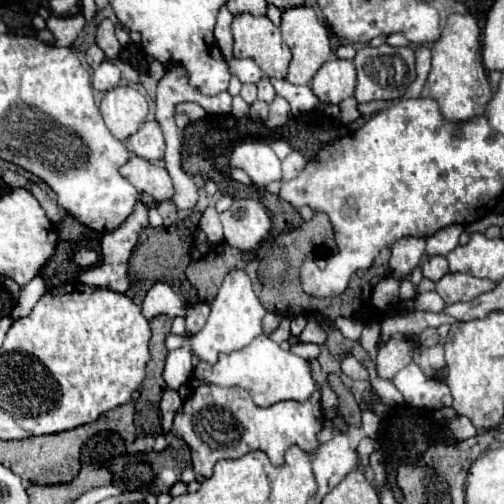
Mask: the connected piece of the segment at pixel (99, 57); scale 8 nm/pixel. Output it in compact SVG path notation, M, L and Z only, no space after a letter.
M90 45L90 47L86 49L86 63L88 63L92 69L96 69L102 61L104 61L104 53L100 51L100 47L98 47L98 45Z

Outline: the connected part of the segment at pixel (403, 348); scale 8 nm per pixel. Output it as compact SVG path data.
M402 333L392 335L388 343L382 349L378 349L378 357L376 357L378 375L382 379L392 379L402 367L406 367L412 361L412 351L408 349L412 347Z

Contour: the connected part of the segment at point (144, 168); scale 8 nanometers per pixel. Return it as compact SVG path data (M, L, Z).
M132 157L126 165L120 167L120 171L122 171L122 175L126 175L126 179L130 179L130 183L140 193L148 193L156 201L166 201L174 193L168 171L146 159Z

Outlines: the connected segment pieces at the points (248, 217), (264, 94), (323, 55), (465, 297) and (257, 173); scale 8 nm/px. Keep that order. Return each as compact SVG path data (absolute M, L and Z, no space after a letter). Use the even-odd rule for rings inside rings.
M236 199L228 211L222 213L224 241L240 251L250 251L270 231L270 217L262 203L252 199Z
M262 77L262 79L258 81L258 99L260 99L260 101L266 101L266 103L272 103L274 97L276 97L276 91L274 91L270 79L268 79L268 77Z
M300 5L300 7L290 7L290 9L282 11L280 31L282 31L282 37L284 37L284 41L288 43L288 47L292 51L292 63L288 67L288 81L294 83L294 85L308 85L312 81L312 77L316 75L316 71L332 55L330 37L328 37L330 33L328 33L326 25L318 21L318 17L316 17L312 7Z
M446 273L438 283L436 291L438 295L448 303L460 303L460 301L472 301L478 295L494 289L496 283L488 279L478 279L466 273Z
M246 141L236 145L230 155L230 167L242 169L258 187L282 179L280 159L272 147L262 141Z

